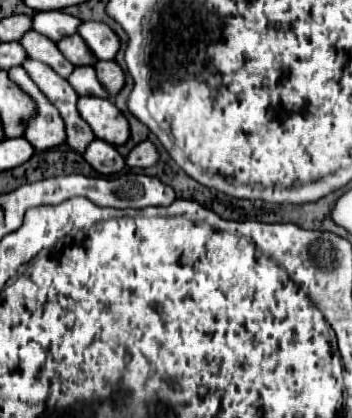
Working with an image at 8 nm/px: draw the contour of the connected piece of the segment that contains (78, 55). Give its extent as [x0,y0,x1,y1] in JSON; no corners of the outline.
[57,34,95,66]

